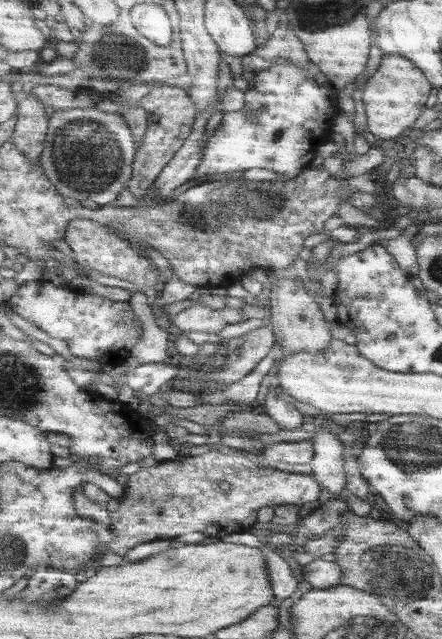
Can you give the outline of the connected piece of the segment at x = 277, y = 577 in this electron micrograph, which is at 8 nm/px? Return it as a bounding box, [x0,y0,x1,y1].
[223,532,299,604]

